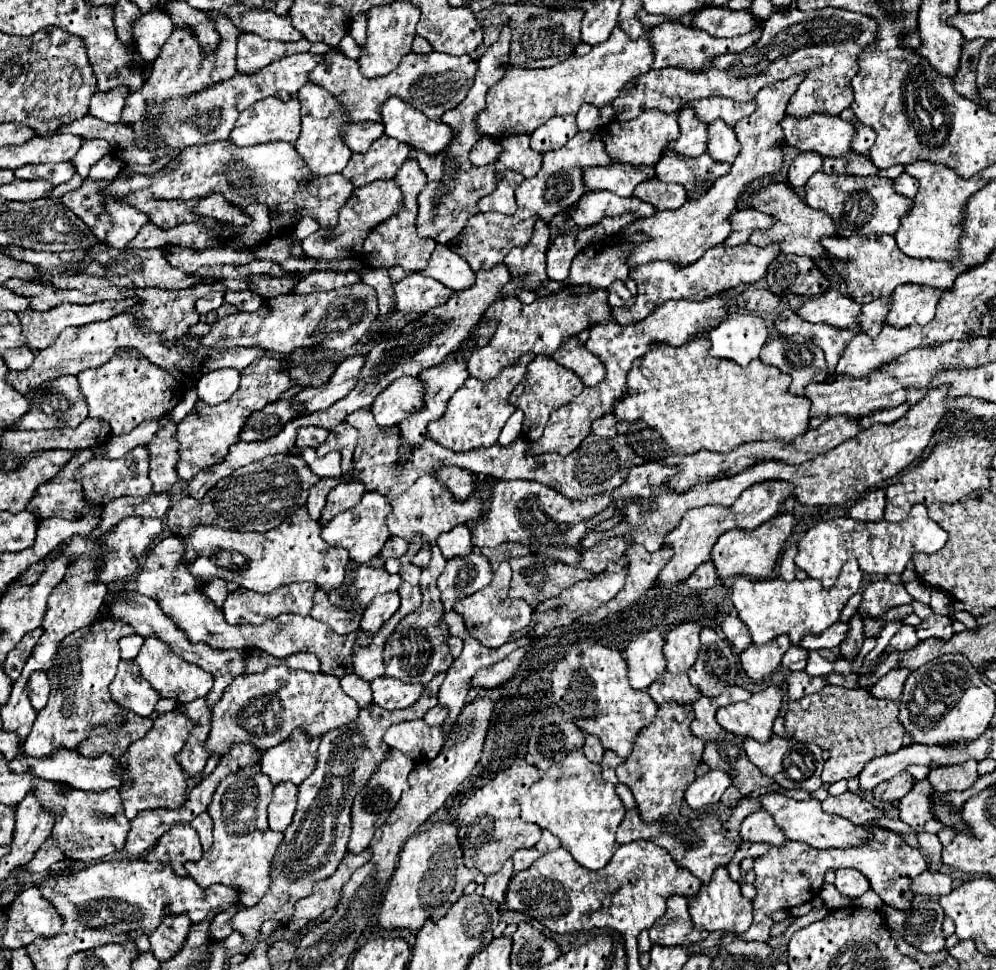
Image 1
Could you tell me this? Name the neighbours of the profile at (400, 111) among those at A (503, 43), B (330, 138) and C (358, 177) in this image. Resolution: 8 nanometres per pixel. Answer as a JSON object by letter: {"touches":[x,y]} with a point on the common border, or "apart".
{"A":{"touches":[446,148]},"B":"apart","C":{"touches":[397,139]}}

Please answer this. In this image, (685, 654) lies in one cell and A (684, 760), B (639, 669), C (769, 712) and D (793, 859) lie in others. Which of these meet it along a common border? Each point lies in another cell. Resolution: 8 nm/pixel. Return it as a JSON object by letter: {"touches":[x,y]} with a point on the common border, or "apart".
{"A":"apart","B":{"touches":[662,651]},"C":"apart","D":"apart"}

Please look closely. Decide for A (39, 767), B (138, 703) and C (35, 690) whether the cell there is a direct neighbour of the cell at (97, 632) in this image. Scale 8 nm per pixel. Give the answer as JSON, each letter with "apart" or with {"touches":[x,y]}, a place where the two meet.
{"A":{"touches":[48,754]},"B":{"touches":[109,685]},"C":{"touches":[49,693]}}

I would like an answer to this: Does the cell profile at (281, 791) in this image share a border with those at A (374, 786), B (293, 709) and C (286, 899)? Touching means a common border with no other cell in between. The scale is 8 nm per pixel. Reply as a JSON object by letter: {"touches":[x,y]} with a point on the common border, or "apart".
{"A":"apart","B":"apart","C":{"touches":[294,810]}}

